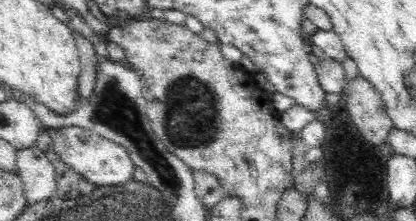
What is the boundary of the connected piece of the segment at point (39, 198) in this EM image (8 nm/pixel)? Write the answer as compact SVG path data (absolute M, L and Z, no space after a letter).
M35 145L17 153L17 173L22 180L26 205L44 202L56 195L57 177L48 154Z

